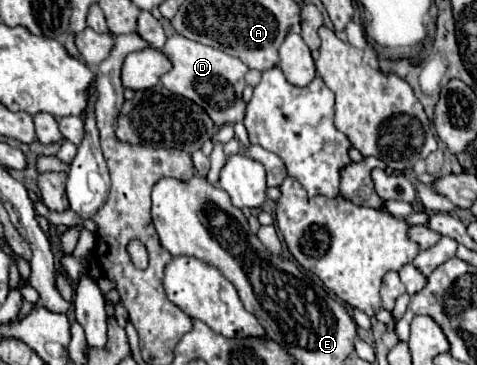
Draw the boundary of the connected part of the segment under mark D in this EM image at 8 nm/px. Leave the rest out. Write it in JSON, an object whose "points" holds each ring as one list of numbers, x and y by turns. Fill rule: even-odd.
{"points":[[178,33,166,41,162,51,170,57,174,65,172,71,160,77,160,83,168,91,176,95,184,95,186,99,192,99,196,105,200,105,208,113,208,117,214,121,216,127,222,127,226,123,236,125,244,119,246,101,242,99,242,91,246,87,244,75,248,67,238,57,232,57,220,49,190,41]]}

